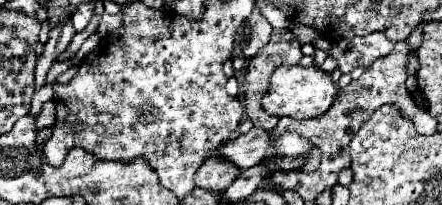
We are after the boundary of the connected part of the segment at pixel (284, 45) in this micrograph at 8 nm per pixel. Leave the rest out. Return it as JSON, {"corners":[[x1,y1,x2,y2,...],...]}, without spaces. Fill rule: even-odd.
{"corners":[[274,29,270,41,250,59,248,63,248,71,244,75,244,83,242,83,242,103,244,103,244,111,246,117,254,123,254,127,262,127,266,131,270,131,276,123,278,117,268,115,262,107,262,97,268,93,268,83,270,83,270,75,274,73,276,67,280,65,298,65,302,59,302,47,300,41,294,37,294,33,290,29]]}

